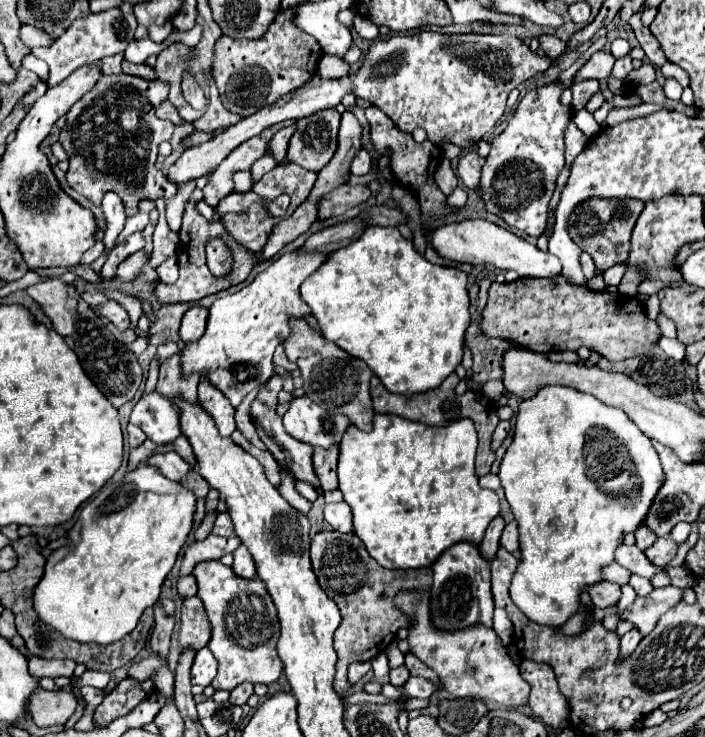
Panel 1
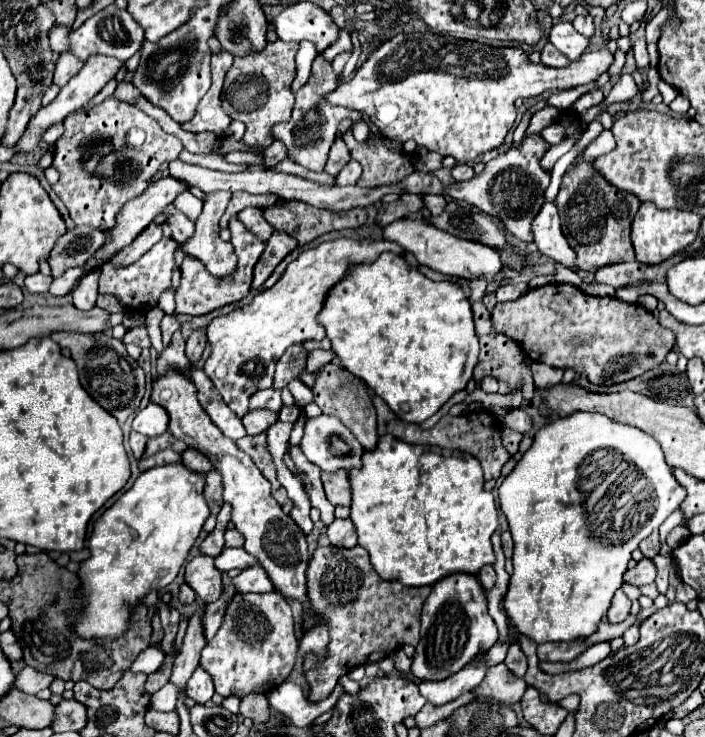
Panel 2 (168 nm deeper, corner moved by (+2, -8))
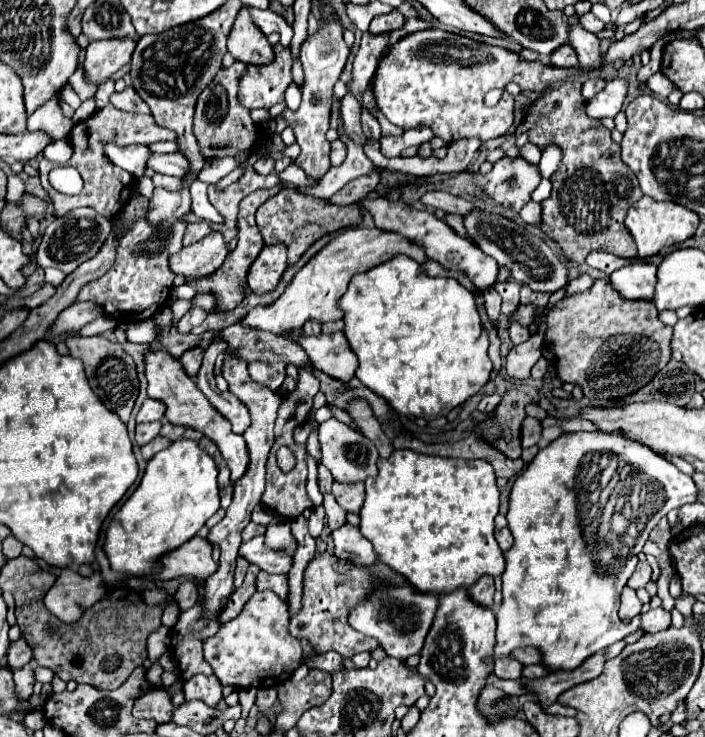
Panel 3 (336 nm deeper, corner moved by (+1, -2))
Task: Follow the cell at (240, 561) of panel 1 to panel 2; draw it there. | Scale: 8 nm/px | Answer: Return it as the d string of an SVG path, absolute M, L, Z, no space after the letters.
M262 566L246 568L236 578L228 578L226 574L224 576L222 574L222 582L224 586L234 584L244 594L246 592L260 592L260 594L264 594L264 592L274 592L276 590L274 584L272 584L272 580L268 578L268 574L266 574L266 570Z

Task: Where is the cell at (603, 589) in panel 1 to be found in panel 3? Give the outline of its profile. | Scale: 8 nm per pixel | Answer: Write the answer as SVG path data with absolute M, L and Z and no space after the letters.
M625 586L621 594L621 608L619 608L619 618L621 620L631 620L641 612L641 600L635 596L635 590Z

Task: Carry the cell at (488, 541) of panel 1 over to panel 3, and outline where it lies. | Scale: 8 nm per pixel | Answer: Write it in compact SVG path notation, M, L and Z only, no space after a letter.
M489 574L479 578L479 582L475 582L475 586L471 586L471 590L469 590L471 598L481 606L491 606L493 604L493 592L495 592L495 582Z

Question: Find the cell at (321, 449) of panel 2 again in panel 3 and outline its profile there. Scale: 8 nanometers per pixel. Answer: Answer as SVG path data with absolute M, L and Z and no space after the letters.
M329 418L323 424L319 424L319 444L321 444L321 464L329 468L335 480L351 484L351 482L363 482L367 476L377 474L377 448L373 446L371 440L367 440L363 434L357 430L349 428L347 424Z

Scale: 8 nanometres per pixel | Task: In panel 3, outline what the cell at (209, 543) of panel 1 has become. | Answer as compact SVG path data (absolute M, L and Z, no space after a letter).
M255 536L249 542L243 542L239 546L239 556L269 574L287 574L291 570L291 558L285 552L267 548L263 544L263 536Z

